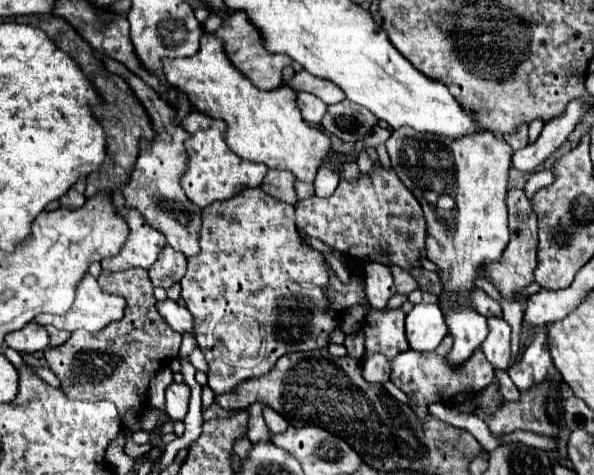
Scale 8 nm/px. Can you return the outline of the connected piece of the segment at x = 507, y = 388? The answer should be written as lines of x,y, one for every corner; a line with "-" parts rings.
494,370
495,376
500,383
500,392
505,401
517,401
520,398
520,392
508,375
507,371

